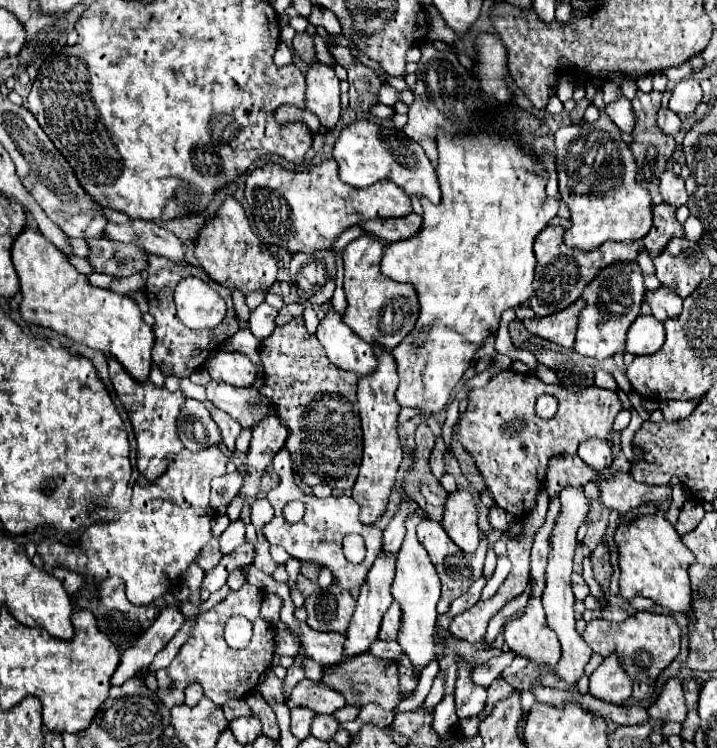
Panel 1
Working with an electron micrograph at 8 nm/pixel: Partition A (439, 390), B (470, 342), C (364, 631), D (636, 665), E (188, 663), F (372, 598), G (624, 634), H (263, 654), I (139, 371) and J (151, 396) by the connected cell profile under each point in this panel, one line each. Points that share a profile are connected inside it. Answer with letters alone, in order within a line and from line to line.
A B
C F
D G
E H
I
J

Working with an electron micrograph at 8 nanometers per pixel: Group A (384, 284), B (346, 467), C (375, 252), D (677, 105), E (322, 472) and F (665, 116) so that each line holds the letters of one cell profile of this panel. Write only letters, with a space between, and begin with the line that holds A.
A C
B E
D
F

